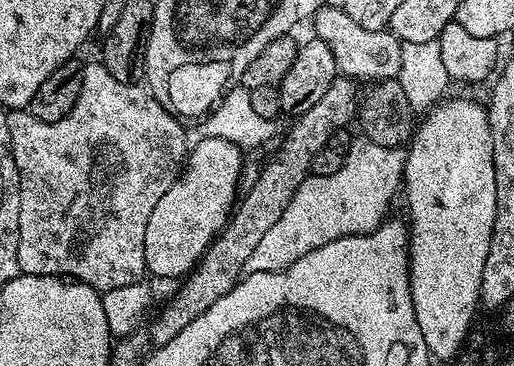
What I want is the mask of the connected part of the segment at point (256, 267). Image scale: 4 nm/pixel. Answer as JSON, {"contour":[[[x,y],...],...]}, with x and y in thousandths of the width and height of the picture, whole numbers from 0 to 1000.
{"contour":[[[708,377],[685,385],[679,418],[671,426],[667,454],[652,464],[652,475],[634,481],[601,478],[574,519],[566,552],[551,574],[551,587],[512,639],[512,653],[496,683],[488,683],[488,705],[481,705],[477,743],[551,743],[558,727],[566,727],[589,694],[605,694],[621,672],[636,672],[636,661],[652,661],[660,650],[677,645],[712,645],[737,620],[743,601],[759,587],[757,555],[765,533],[774,533],[788,486],[788,415],[780,404],[755,404],[724,393]]]}

